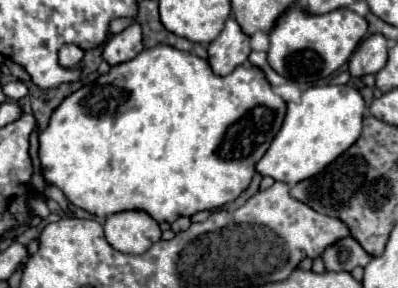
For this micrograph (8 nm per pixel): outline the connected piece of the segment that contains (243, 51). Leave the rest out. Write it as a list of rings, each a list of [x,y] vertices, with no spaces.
[[[230,16],[230,18],[226,20],[226,26],[224,26],[224,30],[220,32],[220,36],[208,46],[208,62],[210,62],[212,70],[214,70],[218,76],[226,76],[226,74],[230,74],[236,66],[244,64],[244,62],[248,60],[248,54],[250,54],[250,36],[244,34],[242,28],[240,28],[240,24]]]

